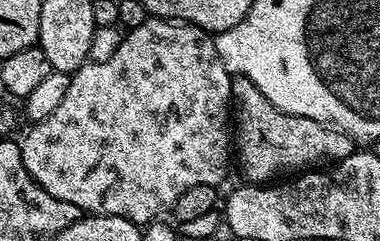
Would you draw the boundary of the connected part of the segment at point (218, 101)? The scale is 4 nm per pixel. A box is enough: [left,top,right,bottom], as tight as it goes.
[20,17,234,225]

